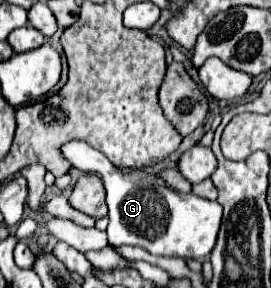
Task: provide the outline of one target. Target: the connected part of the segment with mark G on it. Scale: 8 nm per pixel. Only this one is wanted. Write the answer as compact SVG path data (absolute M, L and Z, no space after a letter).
M79 140L67 142L63 146L63 154L65 158L69 158L73 168L93 170L101 174L109 206L109 226L107 226L109 244L141 246L151 254L179 256L183 260L189 258L199 260L213 250L221 226L221 206L217 202L199 198L193 192L181 194L169 188L153 172L121 170L113 166L109 158L105 158L99 150L93 150L89 144Z

